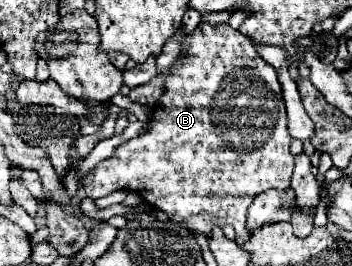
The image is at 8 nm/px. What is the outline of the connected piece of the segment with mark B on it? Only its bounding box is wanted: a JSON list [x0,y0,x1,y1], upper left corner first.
[82,21,290,245]

